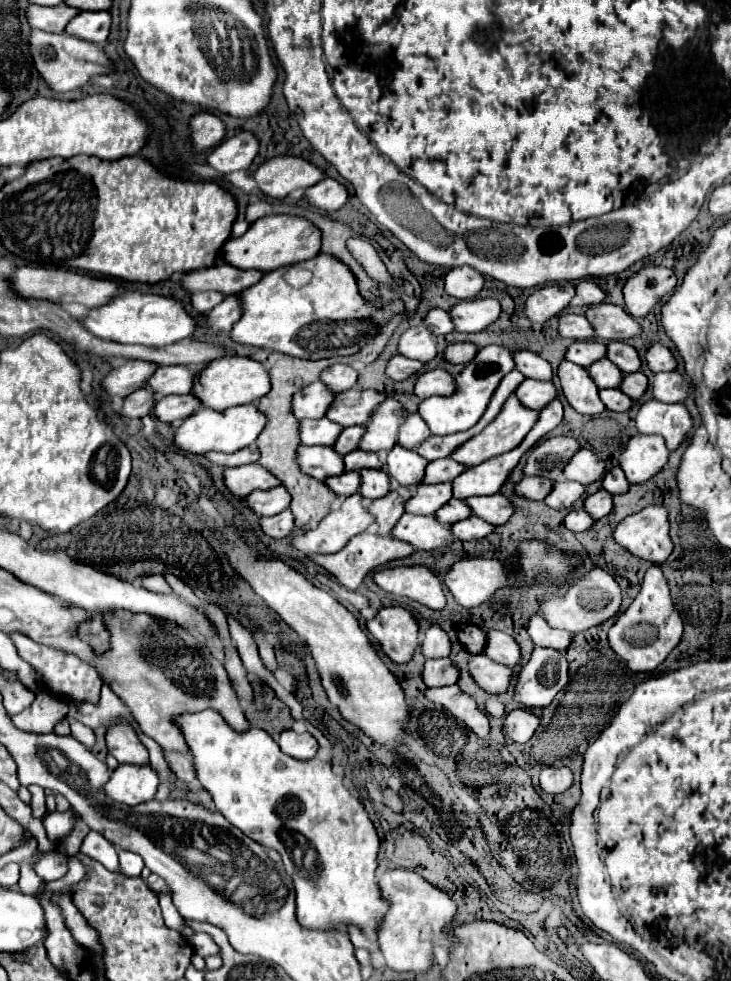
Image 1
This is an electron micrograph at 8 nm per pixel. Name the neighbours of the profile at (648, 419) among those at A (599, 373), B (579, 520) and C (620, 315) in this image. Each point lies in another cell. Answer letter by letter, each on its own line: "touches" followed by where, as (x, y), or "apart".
A: apart
B: apart
C: apart

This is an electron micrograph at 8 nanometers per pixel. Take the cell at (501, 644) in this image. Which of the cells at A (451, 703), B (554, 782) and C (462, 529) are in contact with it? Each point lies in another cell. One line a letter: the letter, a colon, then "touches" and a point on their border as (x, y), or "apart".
A: apart
B: apart
C: apart

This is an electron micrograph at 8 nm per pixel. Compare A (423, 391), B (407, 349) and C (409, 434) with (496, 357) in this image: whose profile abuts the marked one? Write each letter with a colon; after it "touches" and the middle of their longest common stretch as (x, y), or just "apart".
A: touches (442, 395)
B: apart
C: touches (425, 421)

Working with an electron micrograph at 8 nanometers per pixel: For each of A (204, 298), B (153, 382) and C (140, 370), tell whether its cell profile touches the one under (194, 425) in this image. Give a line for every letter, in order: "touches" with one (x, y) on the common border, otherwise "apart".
A: apart
B: apart
C: apart

